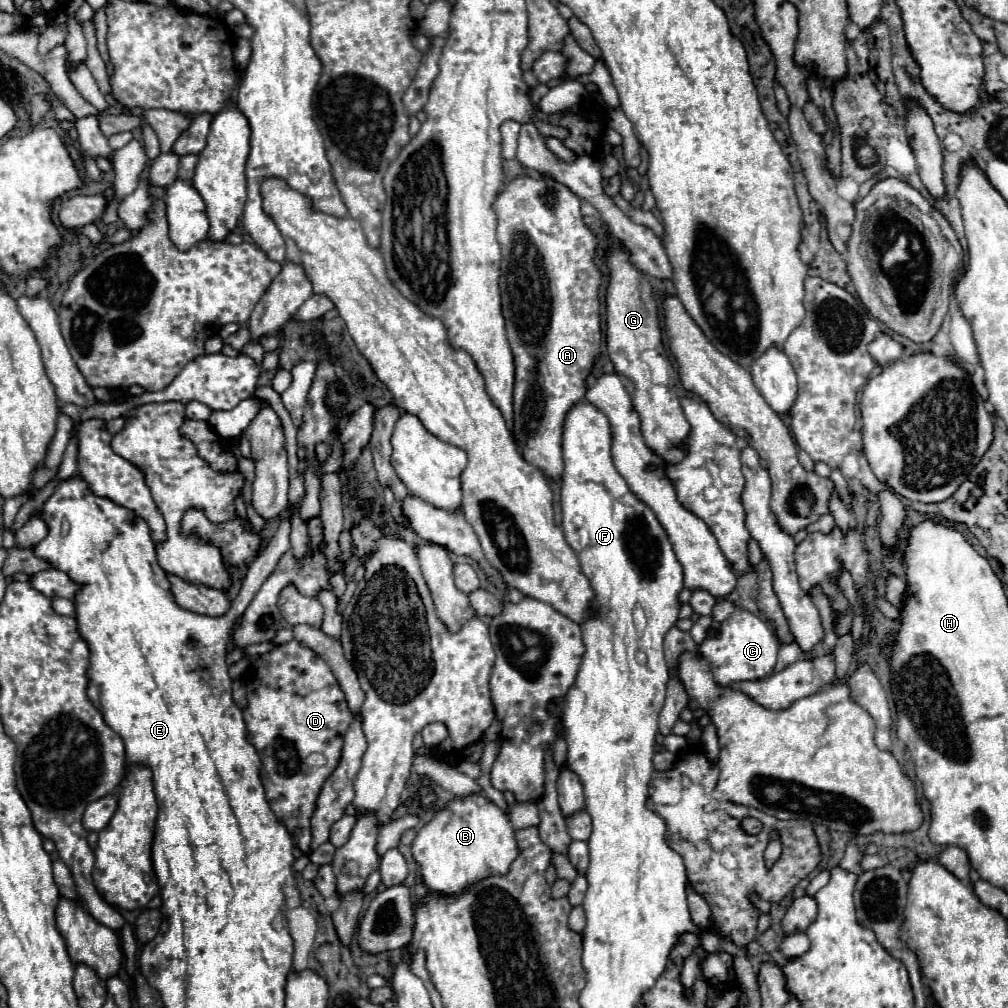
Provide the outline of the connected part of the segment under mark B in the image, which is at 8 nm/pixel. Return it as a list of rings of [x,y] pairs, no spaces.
[[[482,792],[454,798],[426,822],[412,842],[412,854],[430,892],[460,894],[488,874],[504,874],[516,860],[518,846],[508,816]]]

